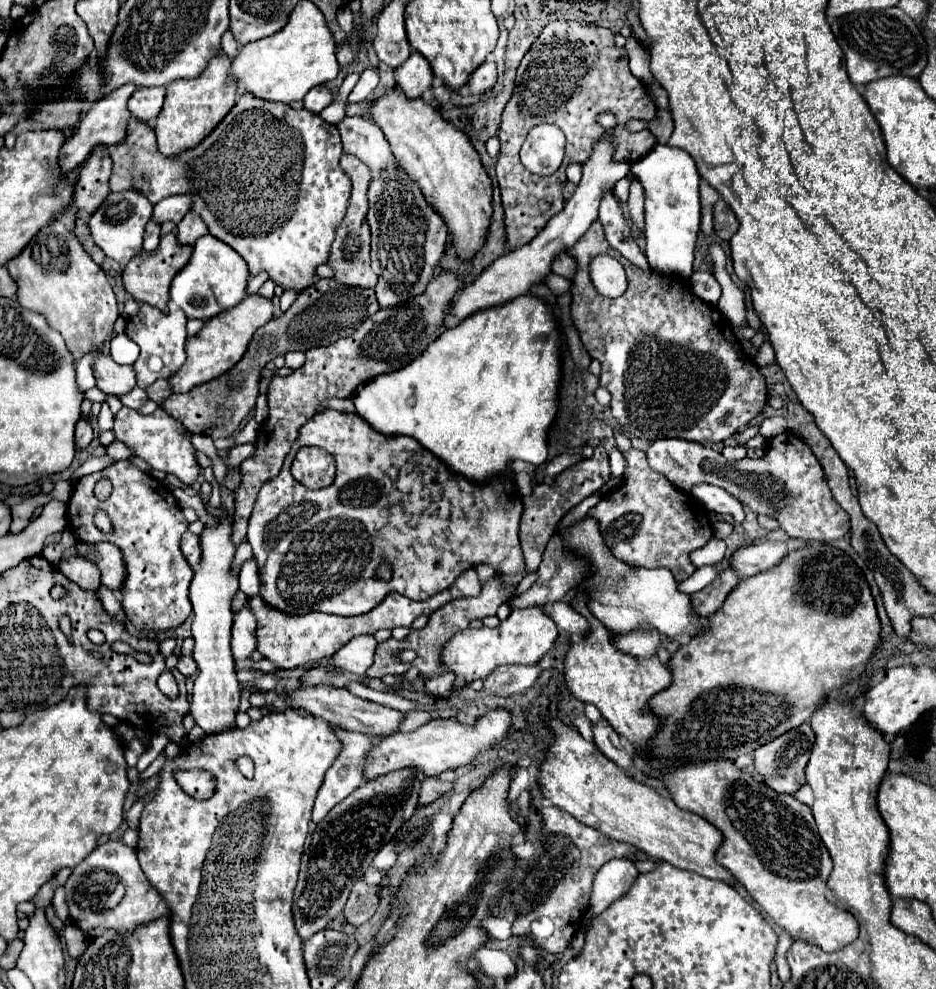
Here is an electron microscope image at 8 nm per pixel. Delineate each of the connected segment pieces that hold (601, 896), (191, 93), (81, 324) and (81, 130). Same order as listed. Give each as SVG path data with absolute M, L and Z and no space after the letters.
M614 858L604 868L600 868L594 880L590 908L586 912L586 918L602 914L614 900L618 900L632 888L638 876L640 872L636 864L628 858L620 858L620 860Z
M218 54L210 58L208 66L198 78L174 80L170 86L166 86L164 108L154 122L158 148L164 156L174 156L190 146L196 146L198 140L202 140L230 112L236 100L236 86L230 78L230 68L232 60L226 54Z
M66 210L56 222L42 228L6 268L18 284L18 302L22 308L42 314L50 328L62 334L66 348L78 362L84 354L104 346L118 320L118 306L104 270L94 264L74 236L74 220L76 212Z
M126 84L126 86L118 88L116 92L104 96L102 100L98 100L98 102L92 104L90 112L84 116L84 120L80 122L80 126L76 128L76 132L62 146L62 152L60 152L60 168L62 168L64 174L70 172L80 162L84 162L90 156L88 152L94 150L94 146L98 146L98 144L118 144L126 136L126 124L128 124L128 118L130 118L130 112L126 108L126 100L132 96L134 90L136 90L134 84Z

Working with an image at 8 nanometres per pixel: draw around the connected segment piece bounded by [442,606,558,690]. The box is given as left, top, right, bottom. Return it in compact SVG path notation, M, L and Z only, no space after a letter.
M524 608L524 610L514 610L510 616L500 622L498 628L480 628L472 630L468 628L466 632L458 632L444 648L442 662L456 674L456 682L452 690L470 684L476 678L486 678L494 668L502 664L536 664L548 650L552 648L554 640L558 638L558 626L556 622L540 608Z

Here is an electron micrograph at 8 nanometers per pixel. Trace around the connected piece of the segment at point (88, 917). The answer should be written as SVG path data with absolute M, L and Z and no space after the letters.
M116 840L98 846L90 856L86 856L86 860L82 860L82 864L78 864L68 876L64 890L70 920L88 938L100 936L106 930L134 932L134 928L142 924L168 916L168 906L146 880L136 850Z

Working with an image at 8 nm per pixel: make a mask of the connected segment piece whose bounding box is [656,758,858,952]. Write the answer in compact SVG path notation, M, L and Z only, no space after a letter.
M722 758L722 760L706 760L706 764L680 764L678 768L666 768L666 770L662 770L656 778L658 778L660 782L664 782L666 790L670 792L670 796L672 796L672 800L678 804L678 808L690 810L690 812L694 812L694 814L706 818L710 824L714 824L714 826L722 832L724 842L720 844L720 848L718 848L718 852L716 852L716 862L718 862L720 866L724 866L726 870L730 870L732 876L734 876L734 878L748 890L748 894L762 906L762 910L764 910L782 930L786 930L792 938L808 940L808 942L812 942L812 944L816 944L816 946L822 946L824 952L840 950L840 948L844 948L846 944L850 944L854 938L858 938L858 922L854 920L854 916L852 916L850 912L846 912L846 910L836 908L834 904L830 904L830 902L824 898L824 886L826 886L826 880L828 880L828 876L830 876L830 872L832 872L832 860L830 860L830 854L828 854L828 850L826 850L826 846L824 846L824 842L822 842L822 838L820 838L820 834L818 834L818 830L816 830L816 822L814 822L814 816L812 816L810 806L802 804L802 802L800 802L796 796L792 796L792 794L774 792L772 788L768 788L768 786L764 784L762 778L756 778L756 776L748 774L746 770L738 768L732 760L724 760L724 758Z

